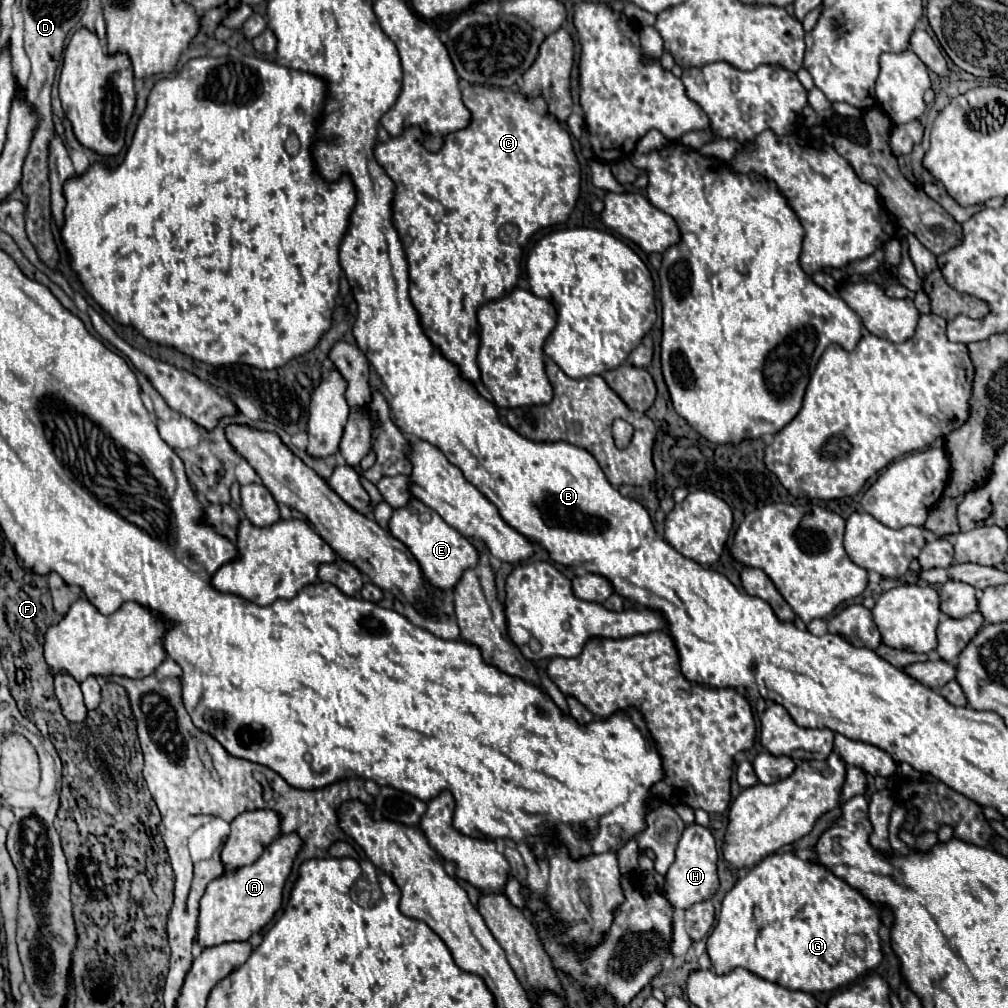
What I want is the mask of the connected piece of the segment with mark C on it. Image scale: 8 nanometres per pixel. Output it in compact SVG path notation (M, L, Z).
M466 85L462 89L462 101L470 111L470 123L468 127L448 133L444 137L444 143L440 147L440 151L432 153L424 147L424 137L426 133L418 127L406 127L402 131L402 135L398 137L390 137L384 143L378 143L374 149L376 161L384 167L384 171L388 173L388 177L396 183L396 195L394 195L394 225L396 231L400 235L400 241L404 245L408 263L410 263L410 297L412 303L416 307L416 311L420 313L420 321L422 327L426 331L426 335L430 337L430 341L434 345L440 347L440 351L460 367L460 373L464 379L468 379L470 383L476 383L480 379L480 371L478 371L478 363L476 363L476 355L478 355L478 345L480 345L480 333L478 333L478 319L476 319L476 311L482 303L506 297L520 275L520 257L522 257L522 247L526 245L528 237L534 235L538 229L550 227L550 225L558 225L564 223L570 215L570 211L576 205L578 193L580 193L580 165L578 159L574 155L574 147L572 147L572 137L570 133L562 127L562 123L556 119L556 115L552 115L548 111L548 103L542 95L538 97L528 97L522 91L512 91L512 89L492 89L492 87L484 87L484 85Z

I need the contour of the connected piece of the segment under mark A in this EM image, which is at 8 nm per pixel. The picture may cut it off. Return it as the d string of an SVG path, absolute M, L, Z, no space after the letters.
M280 835L264 849L258 861L214 879L200 899L196 943L206 949L232 941L248 941L252 933L262 931L282 905L282 889L300 845L302 841L298 835Z

